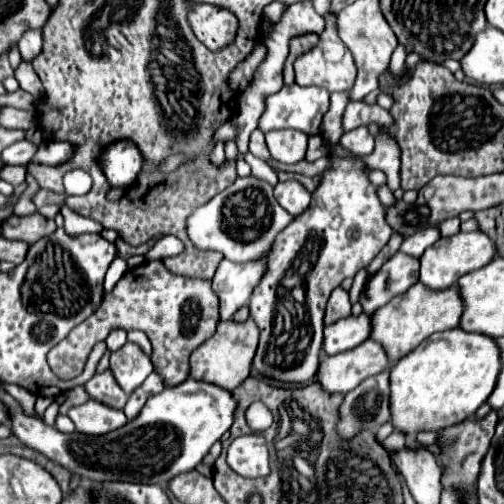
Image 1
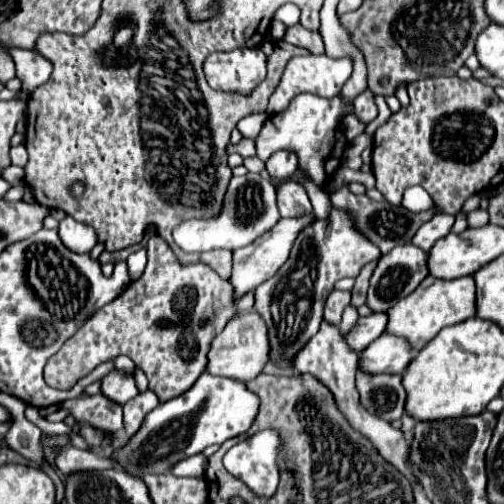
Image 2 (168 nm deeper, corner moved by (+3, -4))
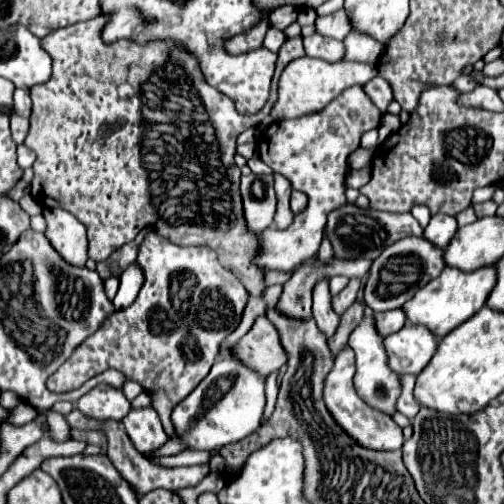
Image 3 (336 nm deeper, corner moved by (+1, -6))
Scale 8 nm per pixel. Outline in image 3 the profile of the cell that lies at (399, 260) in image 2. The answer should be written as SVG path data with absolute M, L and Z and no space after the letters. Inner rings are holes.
M423 236L401 238L393 246L387 246L377 260L373 260L369 270L369 280L365 284L365 304L373 312L387 312L401 308L407 300L415 296L417 290L421 290L425 284L437 278L443 268L445 268L445 258L439 246L433 246L433 242L429 242Z

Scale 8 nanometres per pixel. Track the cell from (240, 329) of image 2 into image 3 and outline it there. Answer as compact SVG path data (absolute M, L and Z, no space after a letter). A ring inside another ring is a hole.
M259 316L253 328L235 346L235 358L267 376L287 362L279 334L267 316Z

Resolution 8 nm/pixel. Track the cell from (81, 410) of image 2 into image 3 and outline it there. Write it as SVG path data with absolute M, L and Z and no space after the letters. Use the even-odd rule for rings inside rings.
M71 410L69 414L65 414L65 422L71 428L79 428L79 430L103 430L107 434L109 446L107 446L107 456L111 458L113 466L119 470L119 474L133 486L135 494L141 498L145 496L149 490L157 490L157 488L165 488L165 490L177 490L177 488L185 488L185 486L195 486L199 484L207 474L209 474L209 466L201 464L201 466L189 466L189 468L165 468L159 466L155 462L149 462L147 458L143 458L133 444L129 442L129 436L125 434L123 426L115 420L111 422L97 422L97 420L89 420L87 416L83 416L79 410Z

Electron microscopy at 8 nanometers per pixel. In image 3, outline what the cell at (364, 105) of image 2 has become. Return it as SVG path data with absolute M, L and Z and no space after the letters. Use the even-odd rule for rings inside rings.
M375 76L373 80L369 80L365 84L365 92L371 96L371 100L377 104L379 110L387 110L389 102L393 100L393 88L389 86L389 82L385 82L385 78Z

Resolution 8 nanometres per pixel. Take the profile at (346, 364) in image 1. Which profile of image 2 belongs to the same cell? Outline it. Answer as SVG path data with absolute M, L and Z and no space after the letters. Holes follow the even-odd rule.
M383 334L359 354L357 370L371 374L403 374L409 362L409 344L403 338Z

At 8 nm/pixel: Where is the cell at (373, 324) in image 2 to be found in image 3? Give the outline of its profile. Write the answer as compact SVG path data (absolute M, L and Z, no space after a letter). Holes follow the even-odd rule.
M389 310L385 314L375 314L375 320L377 320L377 330L381 336L389 336L389 334L395 334L397 330L401 330L407 322L405 318L405 312L403 310Z

